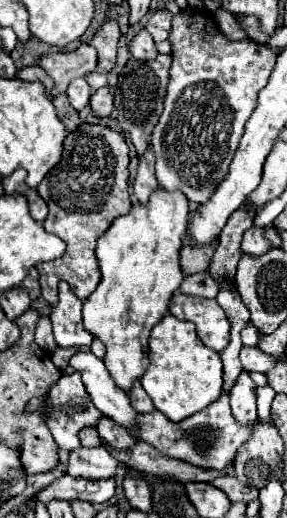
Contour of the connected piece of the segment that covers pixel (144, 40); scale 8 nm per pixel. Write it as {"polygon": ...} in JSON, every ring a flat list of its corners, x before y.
{"polygon":[[141,29,141,31,133,37,133,41,129,43,129,51,131,51,131,55,133,55,135,59,139,59,139,61,147,61,147,59,153,59,153,57,157,55,155,43,153,43,153,39,151,39,151,35,149,35,147,29]]}

